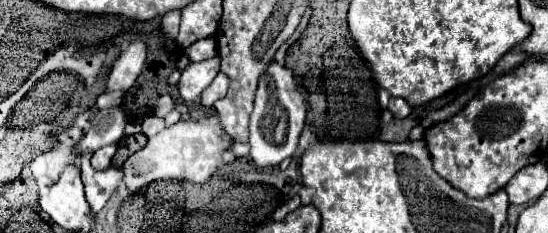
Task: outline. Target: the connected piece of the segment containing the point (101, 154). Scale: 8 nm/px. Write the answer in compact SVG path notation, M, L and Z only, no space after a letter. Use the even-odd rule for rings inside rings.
M108 145L108 147L102 147L98 149L94 155L92 155L92 167L94 169L108 169L112 165L112 157L116 153L116 145Z

